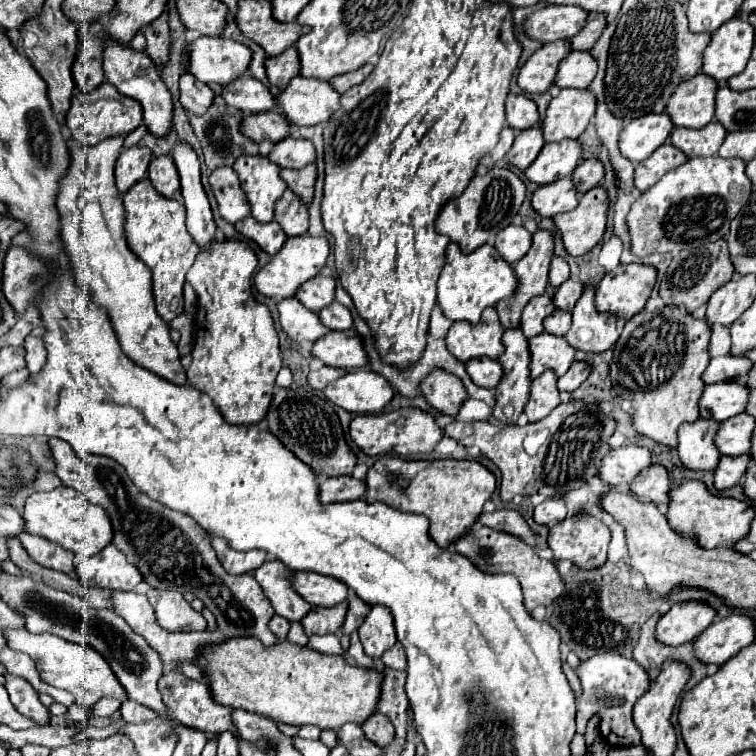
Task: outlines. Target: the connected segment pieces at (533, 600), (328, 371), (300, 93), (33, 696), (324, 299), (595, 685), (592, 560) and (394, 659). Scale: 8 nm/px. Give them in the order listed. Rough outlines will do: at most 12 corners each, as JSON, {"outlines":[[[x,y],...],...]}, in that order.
{"outlines":[[[474,525],[454,549],[478,569],[512,573],[528,611],[564,581],[518,537]],[[324,365],[308,375],[308,385],[322,391],[330,381],[348,373]],[[298,75],[276,103],[290,125],[310,127],[340,109],[328,81]],[[6,677],[12,705],[40,725],[48,725],[48,709],[22,677]],[[316,275],[294,295],[318,313],[334,301],[334,277]],[[622,655],[576,667],[576,733],[598,715],[610,745],[638,745],[648,675]],[[592,515],[566,517],[548,535],[554,561],[606,563],[610,529]],[[400,643],[388,649],[386,667],[406,669],[406,653]]]}

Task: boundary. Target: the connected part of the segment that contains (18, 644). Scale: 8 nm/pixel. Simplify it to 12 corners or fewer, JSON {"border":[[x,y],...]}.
{"border":[[6,629],[10,649],[30,655],[44,683],[92,709],[128,699],[92,647],[50,633]]}

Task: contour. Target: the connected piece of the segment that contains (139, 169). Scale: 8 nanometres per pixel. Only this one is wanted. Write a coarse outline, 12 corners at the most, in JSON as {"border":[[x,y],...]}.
{"border":[[132,147],[116,161],[116,187],[124,195],[152,159],[150,149]]}

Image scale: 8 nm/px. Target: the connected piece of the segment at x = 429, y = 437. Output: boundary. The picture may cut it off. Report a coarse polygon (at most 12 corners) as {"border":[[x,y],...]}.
{"border":[[420,409],[356,415],[366,455],[428,453],[442,439]]}

